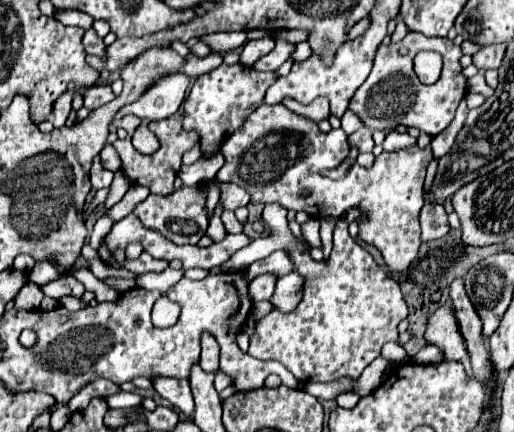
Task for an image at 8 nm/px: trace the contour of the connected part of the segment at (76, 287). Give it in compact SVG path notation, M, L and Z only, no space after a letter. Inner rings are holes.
M63 276L63 278L57 278L53 282L47 282L41 286L43 294L49 296L49 298L55 298L57 302L63 298L63 296L75 296L75 298L81 298L83 292L85 292L85 286L81 282L77 282L73 276Z

